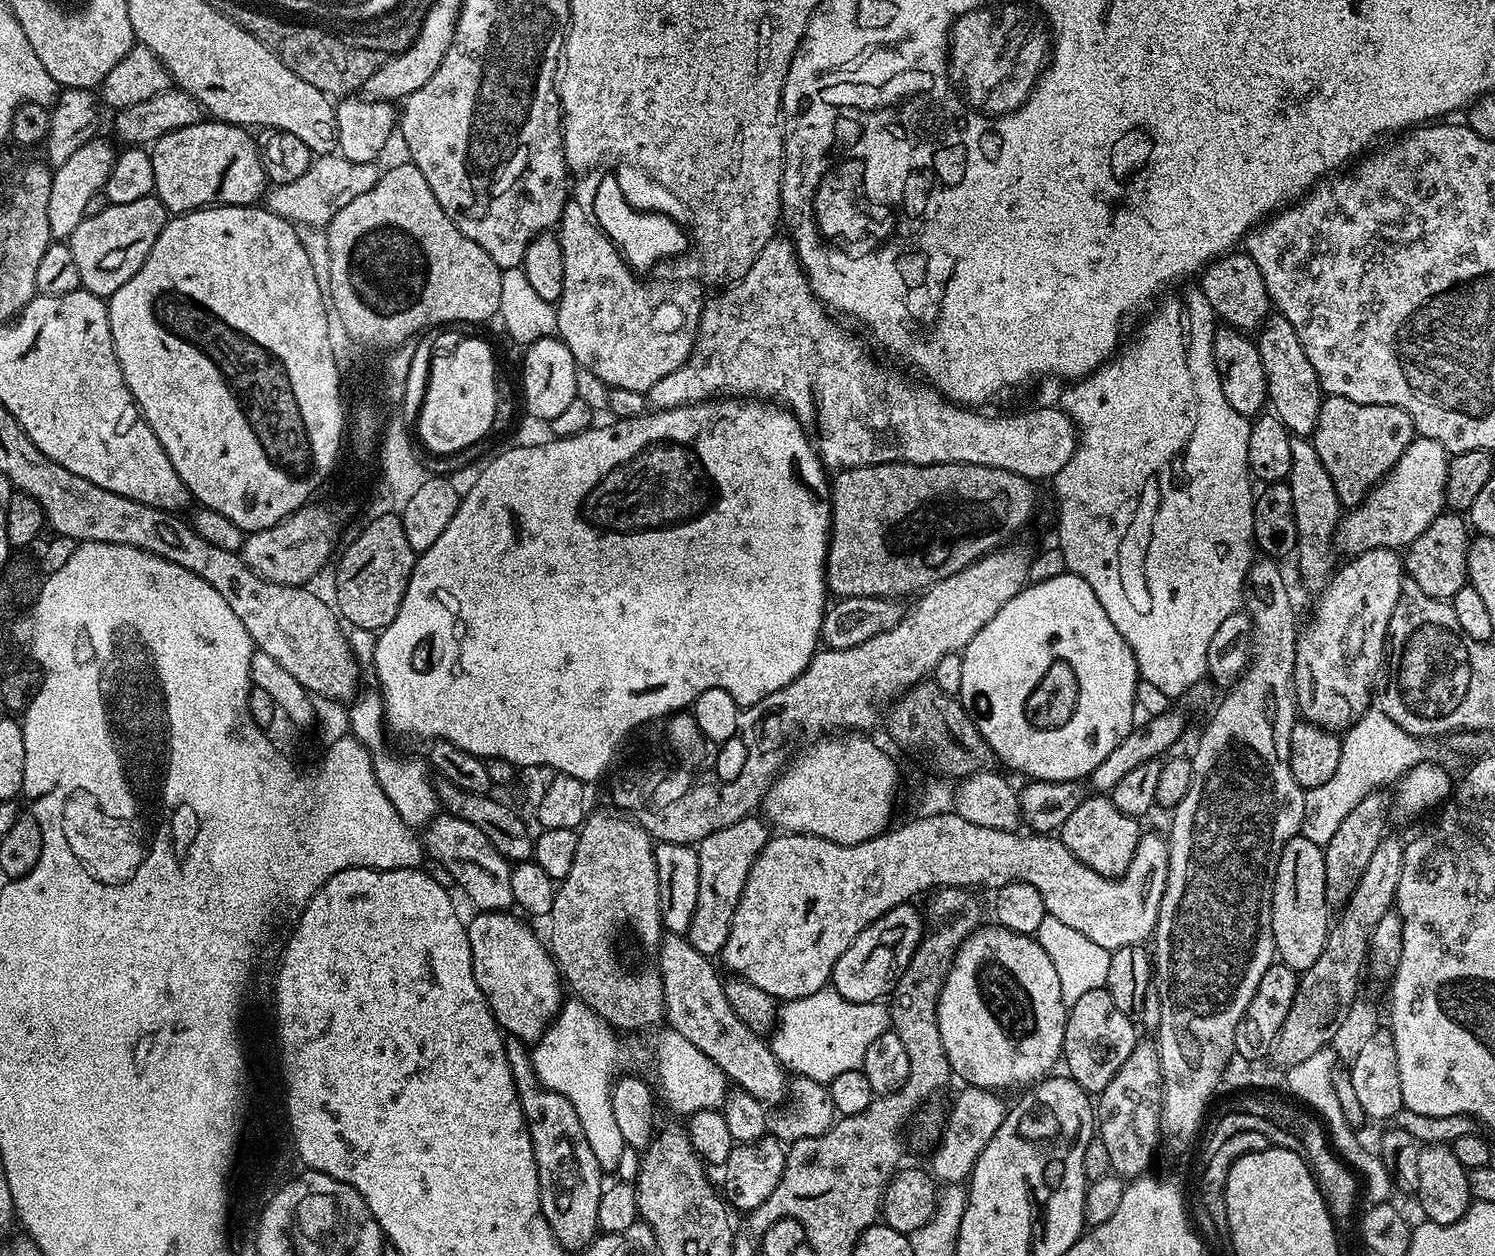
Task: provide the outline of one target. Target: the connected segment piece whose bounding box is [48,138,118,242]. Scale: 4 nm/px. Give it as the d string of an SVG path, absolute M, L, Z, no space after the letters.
M90 138L78 151L70 154L66 162L55 165L52 172L52 185L50 186L50 230L57 241L67 241L74 234L78 222L84 220L86 201L94 198L104 190L106 178L110 178L110 170L114 170L114 162L118 155L117 149L112 149L101 138Z

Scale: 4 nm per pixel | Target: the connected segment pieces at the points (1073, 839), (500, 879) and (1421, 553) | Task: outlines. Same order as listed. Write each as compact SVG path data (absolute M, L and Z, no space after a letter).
M1092 794L1081 802L1070 818L1066 818L1066 822L1062 822L1058 838L1078 862L1090 866L1090 870L1098 874L1115 878L1127 870L1130 858L1134 858L1134 850L1142 835L1140 824L1137 817L1122 814L1107 795Z
M437 815L423 829L422 847L431 859L446 866L448 873L453 876L455 887L461 888L468 895L469 902L477 904L477 909L502 912L513 907L515 896L514 890L510 888L512 864L492 845L490 838L478 830L478 826L470 826L470 822L457 816Z
M1451 510L1445 511L1430 525L1413 544L1409 544L1406 555L1403 557L1407 575L1426 594L1430 594L1439 600L1451 601L1458 590L1462 590L1464 584L1469 583L1468 578L1468 545L1470 543L1469 525L1463 515Z

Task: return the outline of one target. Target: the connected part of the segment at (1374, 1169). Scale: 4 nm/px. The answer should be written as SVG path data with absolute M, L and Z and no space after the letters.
M1331 1047L1323 1048L1318 1050L1318 1054L1298 1062L1298 1066L1287 1069L1288 1088L1297 1096L1295 1099L1301 1105L1311 1109L1322 1121L1337 1156L1356 1173L1366 1200L1368 1196L1367 1203L1387 1204L1394 1196L1392 1175L1386 1170L1379 1151L1372 1149L1371 1152L1366 1145L1360 1144L1359 1138L1356 1137L1357 1133L1347 1124L1345 1115L1342 1114L1341 1103L1338 1102L1337 1091L1334 1090L1334 1078L1338 1075L1338 1068L1336 1068L1336 1056L1332 1051Z

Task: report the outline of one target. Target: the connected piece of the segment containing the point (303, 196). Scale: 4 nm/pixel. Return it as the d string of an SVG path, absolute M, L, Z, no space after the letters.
M339 154L316 156L310 170L306 170L302 178L275 185L267 193L266 207L268 211L278 214L283 220L291 220L297 226L324 228L334 218L334 214L342 210L342 206L354 202L358 194L369 192L379 182L381 175L381 169L375 163L350 162L350 158Z

